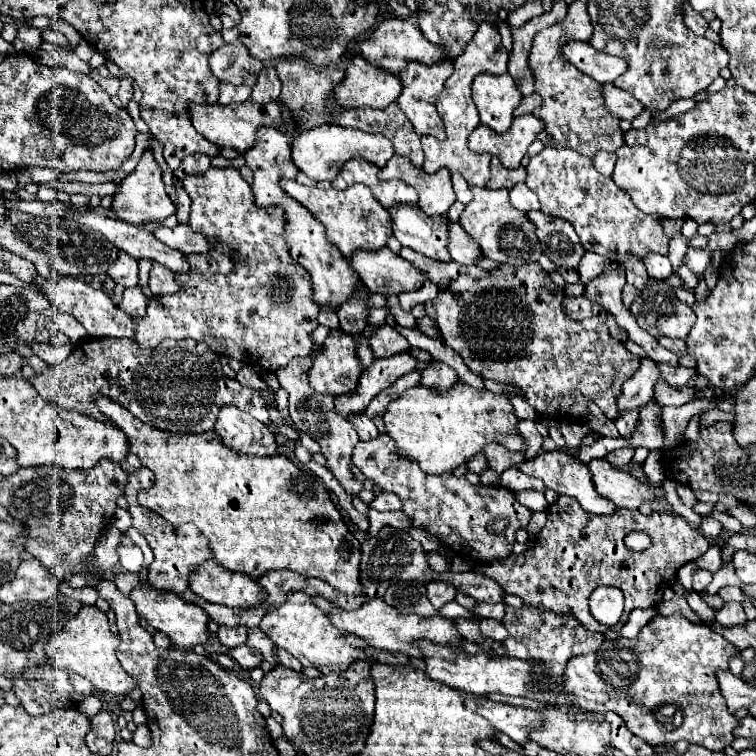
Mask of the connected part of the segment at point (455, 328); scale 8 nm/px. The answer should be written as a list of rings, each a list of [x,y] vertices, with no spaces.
[[[501,263],[481,279],[469,275],[457,277],[447,291],[439,293],[433,301],[427,301],[425,307],[427,315],[437,323],[441,339],[463,357],[473,373],[501,385],[519,387],[523,399],[539,413],[537,417],[549,425],[571,421],[585,423],[591,403],[597,403],[605,417],[615,421],[619,415],[617,399],[621,395],[621,385],[639,369],[639,357],[629,353],[621,341],[613,339],[599,317],[583,321],[569,319],[561,309],[563,297],[563,289],[547,277],[547,271],[543,271],[539,263],[525,263],[521,267]]]

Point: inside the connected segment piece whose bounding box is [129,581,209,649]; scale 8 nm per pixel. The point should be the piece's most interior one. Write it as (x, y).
(186, 623)

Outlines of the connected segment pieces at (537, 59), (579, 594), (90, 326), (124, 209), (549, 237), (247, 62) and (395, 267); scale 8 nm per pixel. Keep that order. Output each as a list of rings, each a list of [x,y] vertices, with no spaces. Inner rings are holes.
[[[573,1],[563,21],[535,35],[531,55],[529,55],[529,67],[535,77],[535,93],[541,95],[543,99],[541,107],[533,111],[533,115],[545,123],[545,129],[541,131],[539,139],[547,147],[573,149],[589,159],[593,159],[595,153],[601,149],[615,151],[623,143],[623,131],[619,129],[619,117],[603,109],[603,97],[599,97],[599,83],[591,81],[589,77],[583,77],[583,73],[579,73],[577,69],[571,69],[571,65],[567,65],[563,57],[559,57],[559,45],[571,39],[589,41],[591,35],[593,35],[593,25],[591,25],[585,3]]]
[[[559,495],[558,498],[547,507],[547,523],[527,553],[511,553],[509,557],[495,559],[483,565],[479,573],[497,581],[505,593],[521,597],[527,607],[571,615],[587,629],[591,621],[587,599],[595,587],[611,585],[623,591],[625,611],[619,623],[611,627],[613,631],[619,631],[633,609],[655,609],[661,603],[665,589],[677,579],[677,571],[709,549],[707,537],[679,515],[641,515],[631,509],[615,509],[611,515],[595,515],[581,509],[581,505],[571,501],[569,496]],[[631,531],[645,531],[651,537],[651,547],[645,551],[627,549],[623,539]]]
[[[37,275],[35,283],[41,285],[47,291],[53,305],[57,305],[57,307],[61,307],[61,311],[73,315],[85,327],[87,335],[91,335],[91,337],[129,337],[129,339],[133,339],[131,317],[113,305],[113,301],[103,291],[95,291],[91,285],[87,285],[85,281],[75,279],[75,277],[59,277],[55,281],[49,281],[49,279],[43,279],[43,277]]]
[[[145,151],[143,157],[141,157],[141,161],[137,163],[137,167],[133,169],[133,173],[119,183],[117,193],[113,197],[111,211],[119,219],[129,221],[133,225],[151,223],[151,221],[157,221],[157,219],[163,221],[163,219],[167,219],[167,217],[171,217],[175,213],[175,205],[173,205],[173,201],[169,199],[169,195],[165,191],[165,183],[163,183],[163,177],[161,177],[161,169],[159,169],[157,161],[153,159],[153,153],[151,151]]]
[[[541,211],[527,213],[529,221],[535,225],[535,233],[539,235],[539,243],[543,247],[543,253],[557,265],[557,267],[569,267],[577,269],[583,247],[579,245],[579,237],[569,221],[563,219],[551,219],[543,215]]]
[[[241,41],[215,49],[209,57],[209,65],[219,81],[233,85],[253,85],[263,67],[249,55],[247,47]]]
[[[389,247],[381,249],[379,253],[355,253],[349,263],[373,293],[399,295],[417,291],[427,279],[421,269],[393,253]]]

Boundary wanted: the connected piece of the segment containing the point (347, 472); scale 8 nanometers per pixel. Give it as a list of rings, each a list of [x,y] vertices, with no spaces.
[[[299,359],[299,361],[293,361],[293,365],[287,365],[283,369],[279,369],[275,375],[279,379],[279,385],[289,393],[289,413],[291,413],[291,419],[293,423],[303,431],[307,433],[309,437],[313,437],[319,445],[321,445],[321,453],[325,457],[325,465],[327,469],[335,475],[335,479],[341,483],[341,487],[347,491],[347,495],[357,495],[361,491],[361,483],[353,477],[353,465],[351,465],[351,451],[353,447],[357,445],[359,437],[353,429],[353,425],[339,417],[335,413],[335,405],[333,405],[333,397],[327,397],[327,395],[319,395],[315,393],[309,383],[307,383],[307,371],[311,367],[311,359]]]

